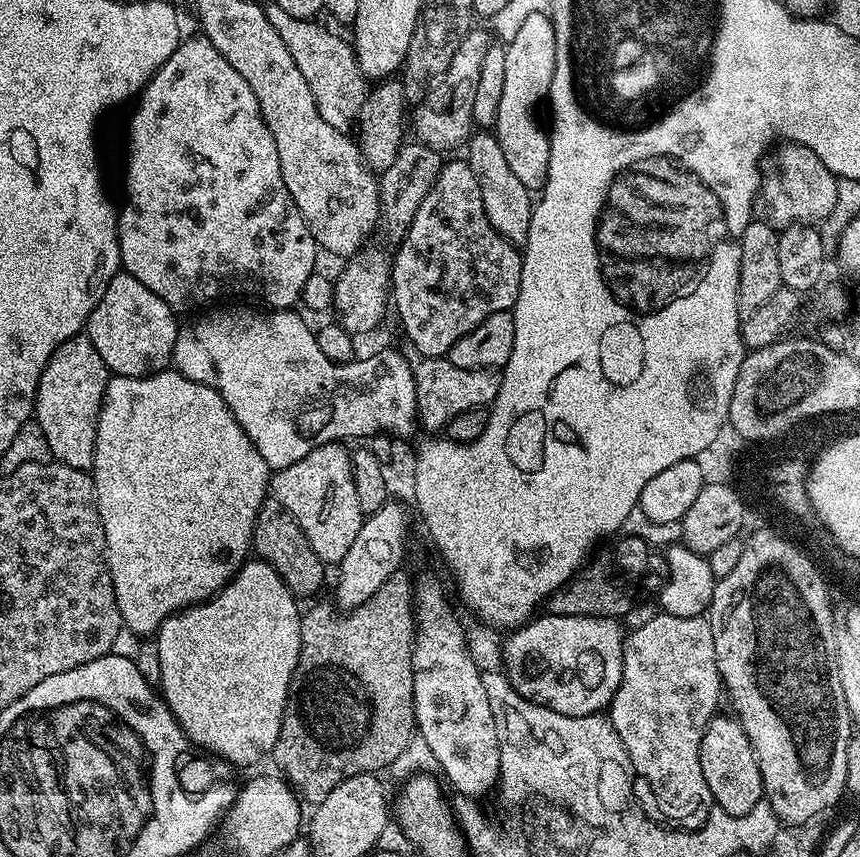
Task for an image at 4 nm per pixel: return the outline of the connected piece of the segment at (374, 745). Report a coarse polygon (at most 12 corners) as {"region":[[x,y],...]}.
{"region":[[412,585],[300,617],[270,756],[305,805],[417,735]]}

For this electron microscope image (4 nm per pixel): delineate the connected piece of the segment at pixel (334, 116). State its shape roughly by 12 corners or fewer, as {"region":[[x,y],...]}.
{"region":[[264,8],[339,132],[359,121],[368,82],[347,39]]}

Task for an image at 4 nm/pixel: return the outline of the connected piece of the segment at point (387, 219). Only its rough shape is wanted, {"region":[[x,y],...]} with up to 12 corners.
{"region":[[401,147],[379,173],[380,223],[399,242],[438,178],[441,153]]}

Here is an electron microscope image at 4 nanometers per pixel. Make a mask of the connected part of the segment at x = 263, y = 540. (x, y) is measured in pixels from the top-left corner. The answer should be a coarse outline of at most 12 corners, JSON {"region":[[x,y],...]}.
{"region":[[277,500],[258,510],[250,548],[293,596],[323,586],[326,565]]}

